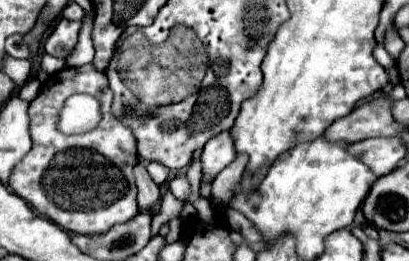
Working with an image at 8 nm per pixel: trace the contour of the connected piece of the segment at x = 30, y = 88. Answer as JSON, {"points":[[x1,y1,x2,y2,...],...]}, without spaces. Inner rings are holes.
{"points":[[33,78,33,80,25,82,25,84,19,88,19,94,17,94,17,96,19,96,23,102,31,104,31,102,33,102,33,98,37,98,39,90,41,90,41,82,39,82,37,78]]}

